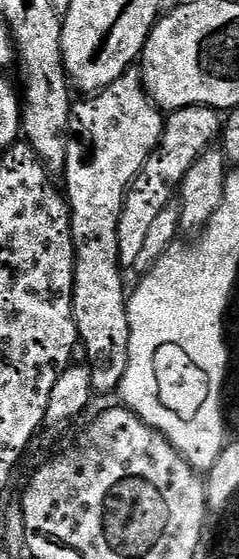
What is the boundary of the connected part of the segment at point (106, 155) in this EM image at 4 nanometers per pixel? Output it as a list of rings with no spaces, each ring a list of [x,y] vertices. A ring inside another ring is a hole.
[[[138,67],[127,69],[117,82],[105,90],[72,103],[67,127],[67,157],[61,173],[67,179],[65,195],[71,209],[71,237],[75,243],[75,289],[71,295],[75,325],[79,331],[79,344],[86,356],[85,367],[91,375],[92,393],[118,393],[129,362],[128,293],[123,293],[124,269],[119,263],[117,226],[123,209],[123,197],[135,180],[135,175],[145,166],[149,154],[159,145],[165,116],[152,103],[143,89],[143,78]]]

